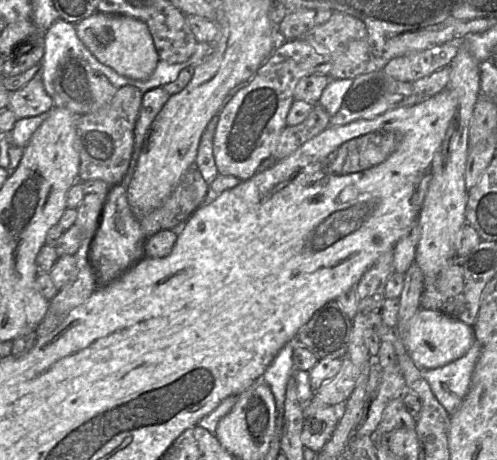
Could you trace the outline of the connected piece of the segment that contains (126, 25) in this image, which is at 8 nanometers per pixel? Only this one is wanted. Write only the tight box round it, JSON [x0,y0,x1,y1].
[75,11,159,81]

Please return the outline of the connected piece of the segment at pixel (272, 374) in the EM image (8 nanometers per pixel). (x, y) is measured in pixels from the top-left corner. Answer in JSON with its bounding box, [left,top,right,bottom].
[261,341,296,437]

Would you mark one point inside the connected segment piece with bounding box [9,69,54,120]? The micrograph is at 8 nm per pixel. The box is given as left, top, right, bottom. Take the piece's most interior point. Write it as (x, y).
(31, 100)

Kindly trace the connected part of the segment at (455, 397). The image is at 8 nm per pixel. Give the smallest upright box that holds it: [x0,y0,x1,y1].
[421,342,481,416]

